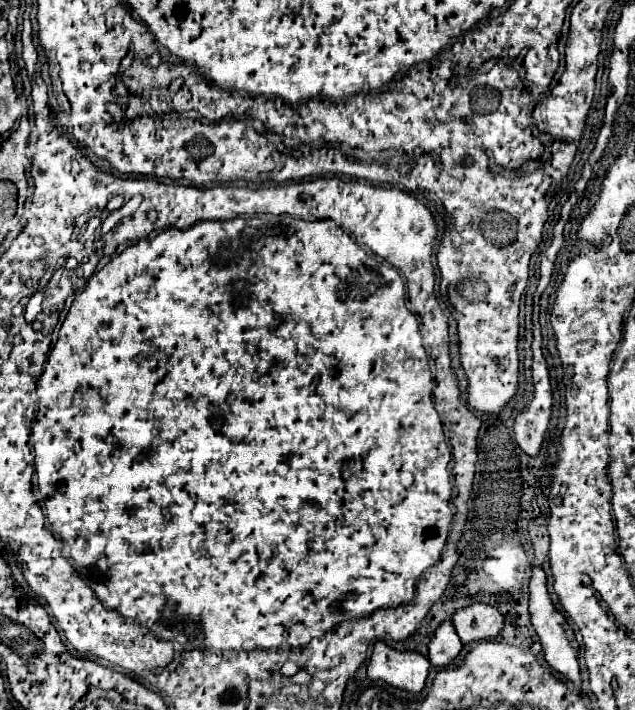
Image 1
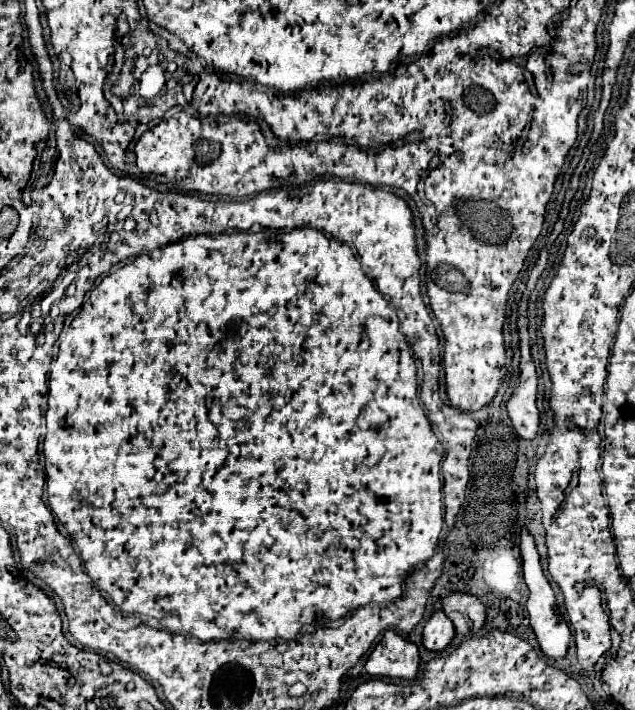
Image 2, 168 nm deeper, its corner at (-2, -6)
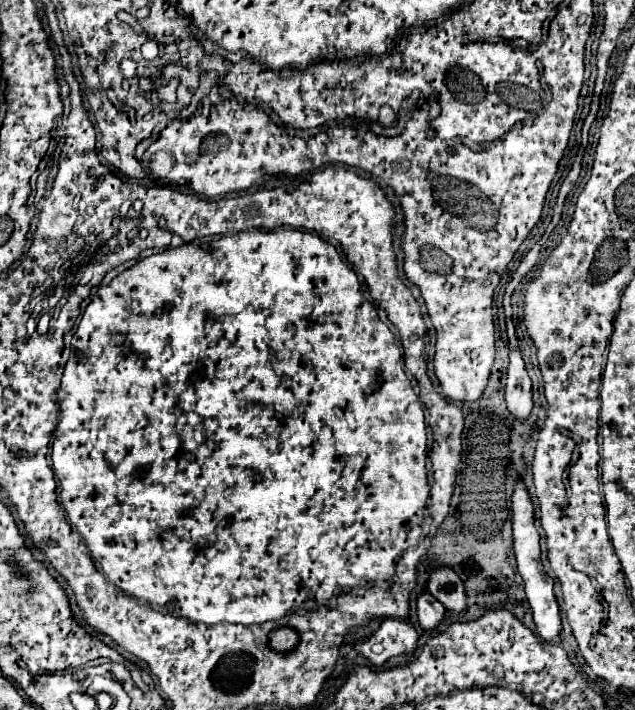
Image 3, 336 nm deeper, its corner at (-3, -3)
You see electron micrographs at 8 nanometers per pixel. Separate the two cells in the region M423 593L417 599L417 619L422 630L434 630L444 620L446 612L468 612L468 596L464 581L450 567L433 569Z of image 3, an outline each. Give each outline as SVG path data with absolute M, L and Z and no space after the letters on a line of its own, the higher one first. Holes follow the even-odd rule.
M439 567L430 573L425 590L430 592L447 612L464 614L468 612L468 596L464 581L450 567Z
M425 589L418 597L416 606L417 619L423 631L438 628L438 625L444 620L444 616L446 616L446 608Z

